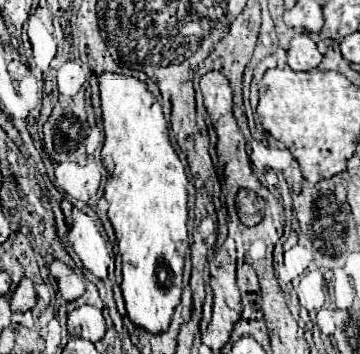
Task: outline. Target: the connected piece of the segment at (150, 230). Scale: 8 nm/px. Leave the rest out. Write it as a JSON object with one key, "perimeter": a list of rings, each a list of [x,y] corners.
{"perimeter":[[[103,72],[99,76],[101,110],[103,110],[103,162],[111,166],[105,184],[105,200],[109,202],[107,216],[117,236],[123,256],[123,298],[127,316],[141,328],[157,334],[167,330],[173,310],[181,300],[181,274],[187,250],[187,176],[169,140],[169,126],[157,98],[147,90],[145,82],[127,74]]]}

